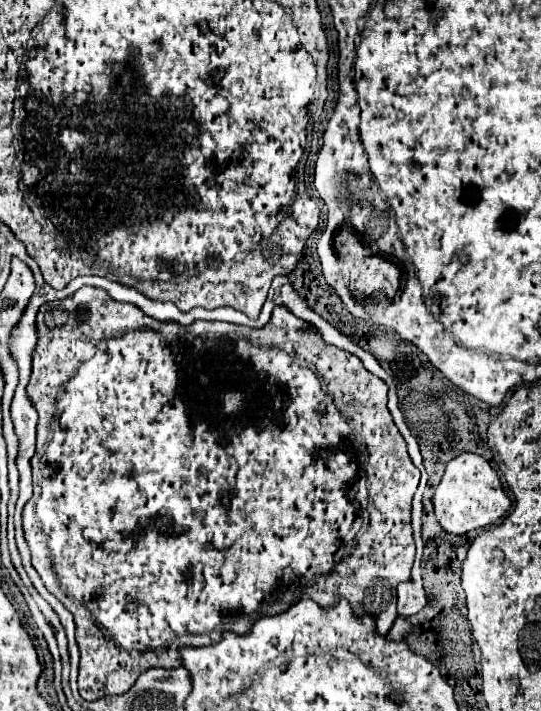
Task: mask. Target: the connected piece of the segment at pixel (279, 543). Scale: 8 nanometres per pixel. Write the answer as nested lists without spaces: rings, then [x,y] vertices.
[[[81,287],[73,297],[45,303],[37,315],[39,341],[29,383],[63,383],[63,387],[43,387],[43,393],[37,395],[33,403],[39,411],[37,451],[31,459],[35,493],[23,509],[25,539],[33,553],[33,567],[45,587],[63,603],[65,595],[73,595],[77,603],[85,603],[89,615],[97,619],[97,625],[125,647],[133,647],[133,651],[169,647],[169,643],[185,643],[187,639],[191,645],[201,645],[203,637],[211,641],[211,633],[213,639],[217,639],[217,631],[221,629],[247,633],[249,625],[253,625],[257,617],[263,617],[265,609],[273,603],[279,605],[279,611],[285,611],[303,595],[321,595],[321,581],[325,583],[327,573],[333,571],[335,557],[347,557],[355,545],[355,537],[369,527],[367,497],[373,487],[377,487],[377,493],[393,493],[397,497],[393,473],[409,471],[411,459],[397,427],[385,431],[381,423],[361,423],[361,419],[353,419],[353,415],[345,415],[345,411],[339,413],[333,399],[323,391],[317,375],[313,375],[313,369],[301,365],[283,349],[261,347],[237,333],[225,333],[225,323],[197,321],[193,327],[157,323],[135,305],[121,305],[123,307],[113,307],[111,311],[111,301],[105,291]]]

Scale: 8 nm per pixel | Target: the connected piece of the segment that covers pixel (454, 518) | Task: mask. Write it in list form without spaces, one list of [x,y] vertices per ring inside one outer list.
[[[461,453],[447,463],[445,475],[433,497],[433,505],[435,517],[447,533],[465,535],[469,531],[493,525],[497,519],[501,519],[511,507],[511,499],[503,491],[499,475],[483,457],[475,453]]]

